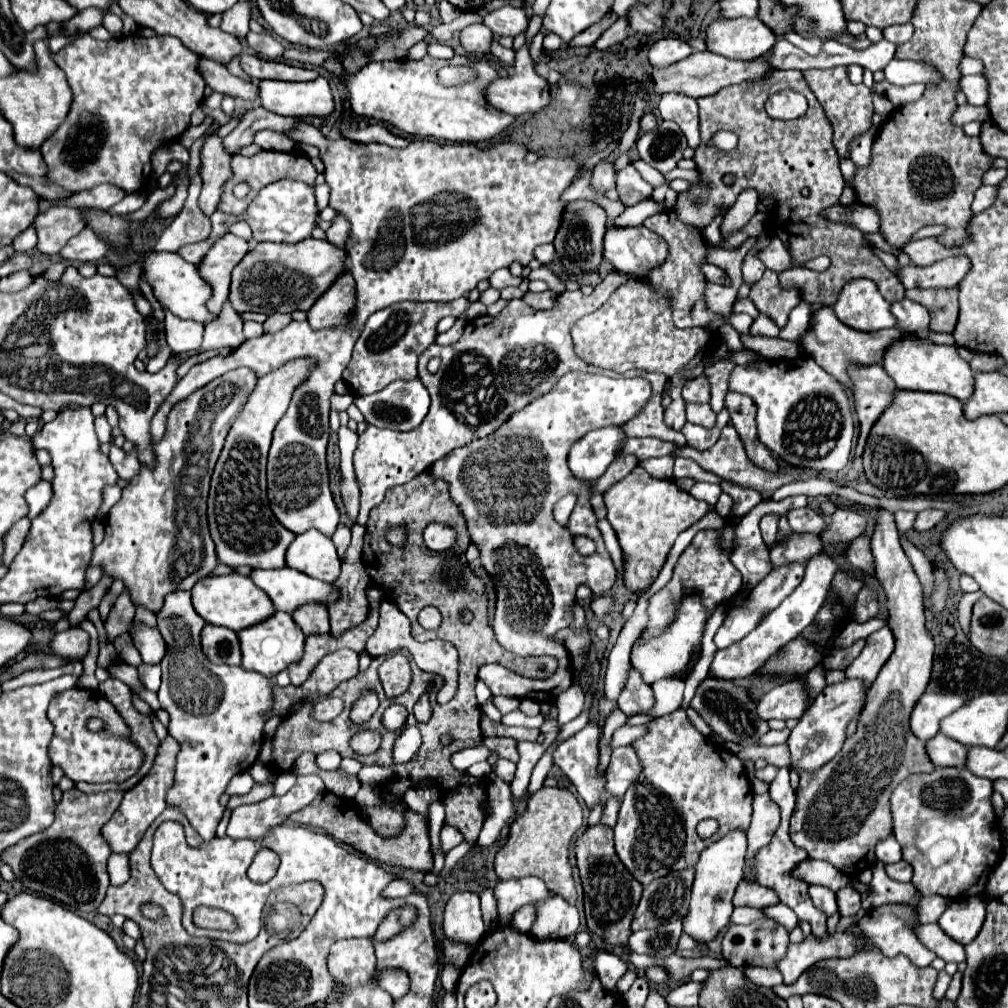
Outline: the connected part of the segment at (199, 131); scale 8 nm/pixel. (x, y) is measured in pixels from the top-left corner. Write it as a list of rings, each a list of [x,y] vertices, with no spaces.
[[[206,116],[205,120],[196,127],[190,126],[180,138],[180,143],[183,144],[186,148],[189,148],[192,143],[198,139],[201,135],[204,135],[207,129],[213,123],[213,118],[210,116]]]

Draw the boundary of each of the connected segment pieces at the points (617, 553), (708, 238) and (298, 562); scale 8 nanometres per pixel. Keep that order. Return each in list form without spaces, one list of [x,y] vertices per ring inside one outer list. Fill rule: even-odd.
[[[599,520],[599,530],[603,532],[603,540],[605,540],[605,546],[607,546],[607,550],[609,550],[609,554],[611,554],[611,558],[613,558],[613,562],[615,562],[615,566],[617,566],[617,570],[621,570],[621,566],[623,566],[623,554],[621,554],[621,548],[619,548],[619,542],[617,542],[617,538],[615,538],[615,532],[611,530],[611,526],[609,526],[609,522],[607,520]]]
[[[721,211],[716,218],[703,229],[703,237],[707,244],[717,245],[721,241],[721,234],[720,234],[720,225],[723,220],[726,211]]]
[[[313,528],[291,542],[287,550],[287,566],[325,582],[335,582],[341,572],[333,540]]]

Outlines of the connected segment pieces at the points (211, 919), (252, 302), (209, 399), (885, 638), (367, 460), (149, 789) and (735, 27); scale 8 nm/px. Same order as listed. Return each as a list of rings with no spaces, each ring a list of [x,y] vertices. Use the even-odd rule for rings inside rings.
[[[209,906],[195,908],[193,924],[199,928],[213,928],[213,930],[237,930],[237,922],[233,914],[221,908],[209,908]]]
[[[309,236],[299,244],[259,242],[235,268],[229,300],[237,312],[307,312],[343,272],[347,272],[347,252],[327,240]]]
[[[237,368],[211,384],[203,386],[199,392],[191,394],[189,400],[179,402],[167,420],[167,436],[155,444],[157,466],[155,470],[141,468],[139,476],[135,476],[129,486],[123,490],[121,500],[111,508],[105,526],[105,540],[101,546],[95,546],[91,564],[103,566],[105,574],[113,578],[121,578],[125,586],[131,590],[131,600],[135,604],[143,604],[153,612],[159,612],[163,606],[163,596],[173,590],[191,590],[193,584],[205,576],[219,564],[215,556],[215,546],[209,536],[207,526],[207,492],[209,480],[223,448],[225,436],[233,424],[233,420],[243,410],[249,394],[257,384],[257,374],[251,368]]]
[[[889,626],[869,634],[863,652],[845,670],[847,678],[861,678],[863,682],[871,684],[877,678],[883,664],[893,654],[893,648],[895,648],[895,636],[893,636]]]
[[[611,272],[603,278],[603,282],[599,286],[595,286],[593,294],[585,296],[581,290],[575,292],[563,292],[561,296],[557,296],[553,308],[549,310],[538,310],[529,308],[527,304],[523,304],[521,300],[511,300],[509,306],[499,314],[499,316],[479,316],[471,322],[467,322],[467,328],[461,336],[459,342],[451,344],[451,346],[439,346],[439,344],[431,344],[421,356],[419,356],[419,378],[423,378],[423,384],[427,386],[429,394],[431,394],[431,408],[429,414],[425,416],[425,420],[419,424],[419,428],[411,430],[411,432],[395,432],[395,430],[383,430],[377,426],[367,424],[367,430],[359,436],[359,446],[355,450],[355,478],[357,484],[361,488],[361,512],[359,512],[359,520],[357,524],[365,526],[371,508],[375,508],[377,504],[383,502],[385,492],[397,484],[405,484],[411,478],[415,478],[417,474],[421,474],[423,470],[427,470],[435,460],[447,456],[451,450],[469,444],[473,438],[483,438],[489,436],[491,432],[495,432],[515,410],[521,410],[523,406],[531,404],[533,400],[541,398],[543,394],[547,394],[561,376],[565,376],[571,370],[579,370],[579,372],[591,372],[591,374],[605,374],[605,370],[593,366],[593,364],[585,364],[575,352],[573,352],[573,342],[571,342],[571,326],[585,316],[587,312],[595,312],[601,304],[605,304],[605,300],[611,296],[611,292],[621,286],[625,280],[629,280],[629,276],[621,274],[621,272]],[[522,319],[522,335],[530,336],[531,340],[525,342],[525,350],[515,350],[513,344],[509,344],[509,330],[513,325]],[[431,356],[441,356],[441,368],[437,374],[429,374],[427,370],[427,362]]]
[[[167,736],[159,744],[159,750],[149,774],[139,784],[135,784],[131,792],[125,792],[123,804],[119,806],[115,816],[107,822],[107,826],[103,826],[103,836],[111,844],[113,852],[127,852],[127,854],[133,852],[139,840],[143,838],[143,834],[147,832],[147,828],[153,824],[153,820],[165,810],[165,794],[167,794],[167,788],[171,788],[177,752],[179,752],[179,744],[171,736]]]
[[[719,18],[709,24],[705,36],[707,48],[731,60],[757,60],[777,42],[777,36],[759,18]]]

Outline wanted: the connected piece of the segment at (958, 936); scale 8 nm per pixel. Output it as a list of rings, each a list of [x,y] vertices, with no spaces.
[[[973,896],[971,900],[953,900],[941,914],[937,924],[939,928],[945,930],[947,936],[965,946],[979,934],[983,916],[985,916],[985,900]]]

